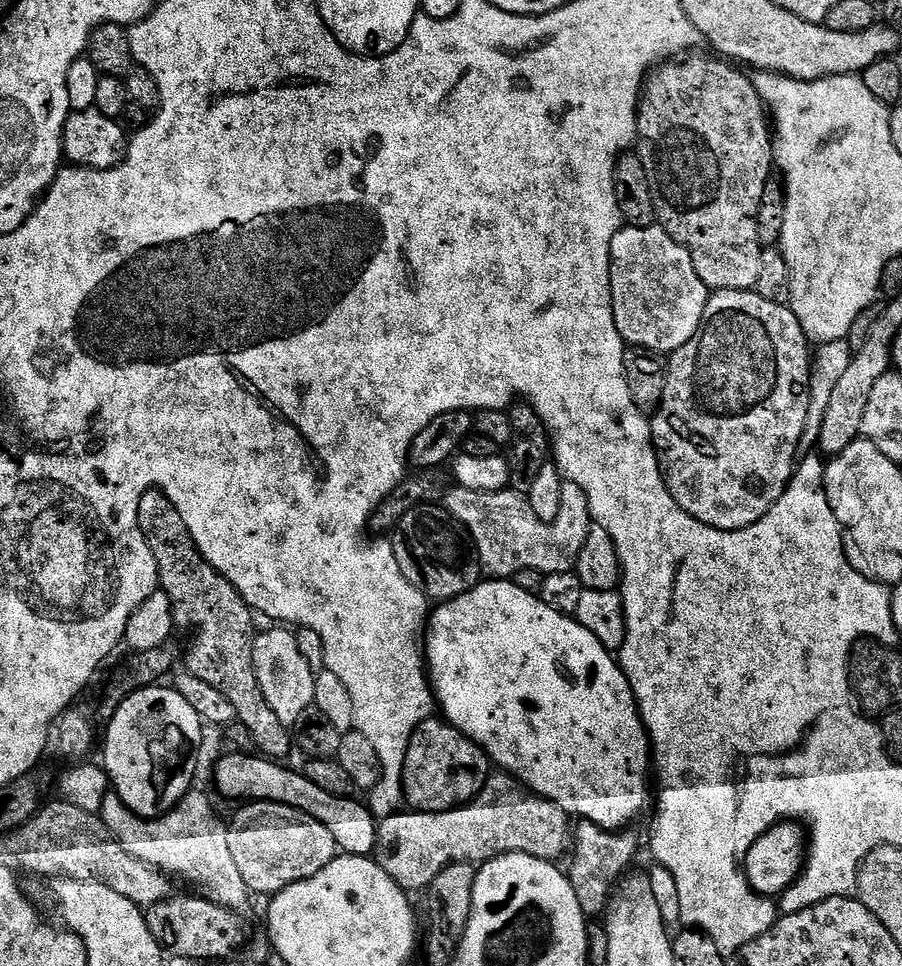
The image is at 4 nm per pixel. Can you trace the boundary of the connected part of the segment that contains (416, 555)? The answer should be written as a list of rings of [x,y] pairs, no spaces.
[[[424,502],[403,513],[398,527],[391,533],[392,549],[398,558],[398,566],[402,566],[402,574],[429,601],[443,602],[453,600],[470,589],[476,587],[482,580],[480,555],[472,544],[472,535],[458,523],[448,509],[436,502]]]

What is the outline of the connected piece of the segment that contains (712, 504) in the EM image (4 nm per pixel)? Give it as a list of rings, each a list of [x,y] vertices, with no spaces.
[[[716,290],[708,297],[708,305],[702,314],[702,322],[698,326],[698,330],[694,334],[694,338],[690,338],[690,342],[686,342],[686,346],[682,346],[676,352],[671,353],[668,360],[668,377],[666,378],[666,390],[664,397],[660,403],[660,407],[656,409],[651,417],[652,426],[652,445],[656,448],[656,456],[660,459],[660,470],[664,474],[664,482],[668,485],[670,494],[678,502],[678,506],[682,506],[682,510],[686,510],[686,514],[690,514],[695,520],[700,520],[704,524],[709,524],[712,528],[717,528],[723,532],[733,532],[739,528],[748,528],[752,524],[756,524],[763,516],[776,505],[778,498],[782,498],[782,494],[788,488],[788,483],[792,481],[794,469],[798,464],[798,456],[796,460],[796,451],[800,448],[800,439],[804,436],[804,427],[808,424],[808,411],[812,408],[812,356],[808,353],[808,344],[810,345],[810,337],[804,333],[802,326],[798,322],[798,318],[792,313],[791,307],[775,304],[772,300],[767,300],[764,296],[759,296],[759,291],[749,290]]]

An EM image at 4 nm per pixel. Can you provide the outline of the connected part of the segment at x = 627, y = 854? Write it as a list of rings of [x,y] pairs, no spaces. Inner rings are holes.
[[[587,822],[577,825],[574,828],[574,843],[570,848],[572,869],[567,869],[566,875],[578,894],[578,902],[585,916],[595,918],[607,909],[618,881],[633,867],[631,864],[636,856],[636,836],[632,830],[609,830]]]

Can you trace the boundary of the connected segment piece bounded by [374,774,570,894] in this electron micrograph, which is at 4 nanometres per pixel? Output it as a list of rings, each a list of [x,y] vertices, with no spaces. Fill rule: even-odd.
[[[511,774],[489,775],[484,789],[470,803],[460,808],[451,808],[449,812],[418,812],[400,810],[394,816],[383,817],[376,825],[374,837],[374,859],[399,888],[409,894],[428,890],[434,878],[452,863],[469,863],[479,866],[499,856],[526,854],[539,860],[559,861],[559,856],[570,848],[570,817],[552,800],[538,796],[524,787]]]

